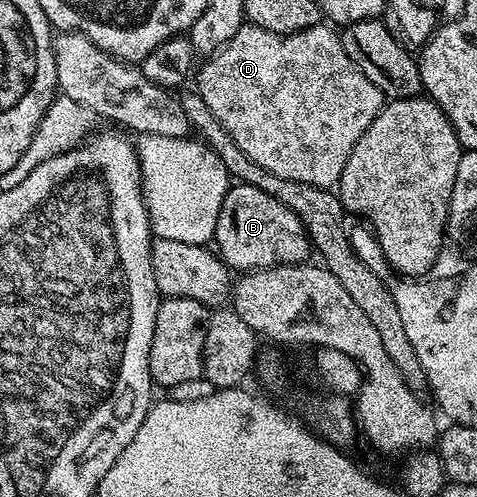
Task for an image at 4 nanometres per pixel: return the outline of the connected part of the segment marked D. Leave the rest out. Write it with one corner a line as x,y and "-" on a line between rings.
245,25
241,29
237,29
237,33
233,33
233,37
220,51
206,56
202,60
203,68
199,71
199,95
203,98
204,105
211,110
212,117
227,130
224,132
233,141
237,141
237,145
241,145
245,157
249,157
269,173
277,173
277,177
289,177
293,181
305,181
309,185
328,189
334,188
338,184
341,173
345,169
345,161
349,161
349,153
353,153
353,145
357,145
357,141
361,141
365,129
369,129
369,125
379,116
385,106
383,92
377,89
377,85
373,85
373,81
369,81
369,77
365,77
365,73
361,73
361,69
357,69
357,65
353,65
353,61
349,61
349,53
345,53
342,38
336,32
334,35
330,29
332,30
330,26
320,25
292,35
278,35
269,33
260,27

